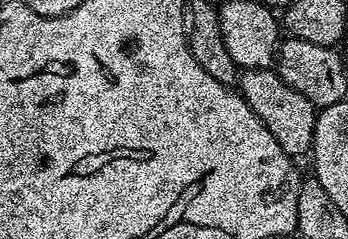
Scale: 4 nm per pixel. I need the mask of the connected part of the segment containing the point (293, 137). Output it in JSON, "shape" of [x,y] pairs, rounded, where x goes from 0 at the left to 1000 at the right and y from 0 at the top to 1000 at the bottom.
{"shape":[[[704,285],[684,318],[684,381],[701,423],[730,460],[730,477],[787,561],[787,594],[810,611],[810,628],[833,657],[882,657],[902,594],[902,527],[908,523],[905,435],[879,410],[879,393],[856,393],[845,360],[822,360],[810,326],[782,285]]]}

